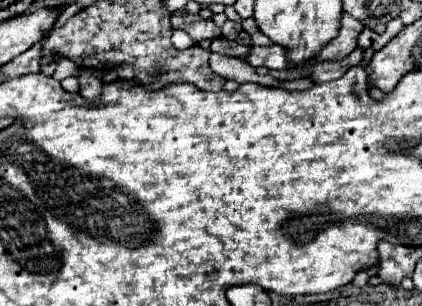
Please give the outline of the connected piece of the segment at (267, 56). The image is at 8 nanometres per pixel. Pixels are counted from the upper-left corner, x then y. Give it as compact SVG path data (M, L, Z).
M270 45L270 47L252 47L248 53L248 63L254 67L268 67L268 69L288 69L290 59L286 47Z

